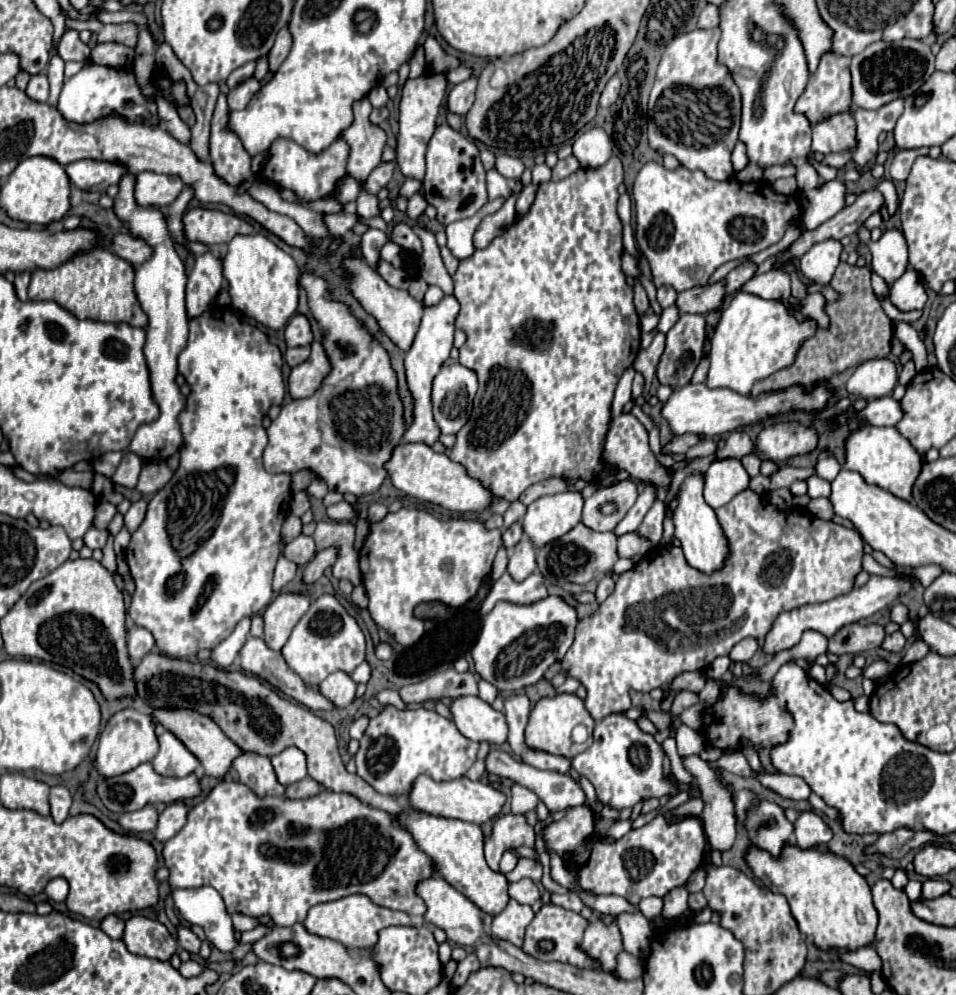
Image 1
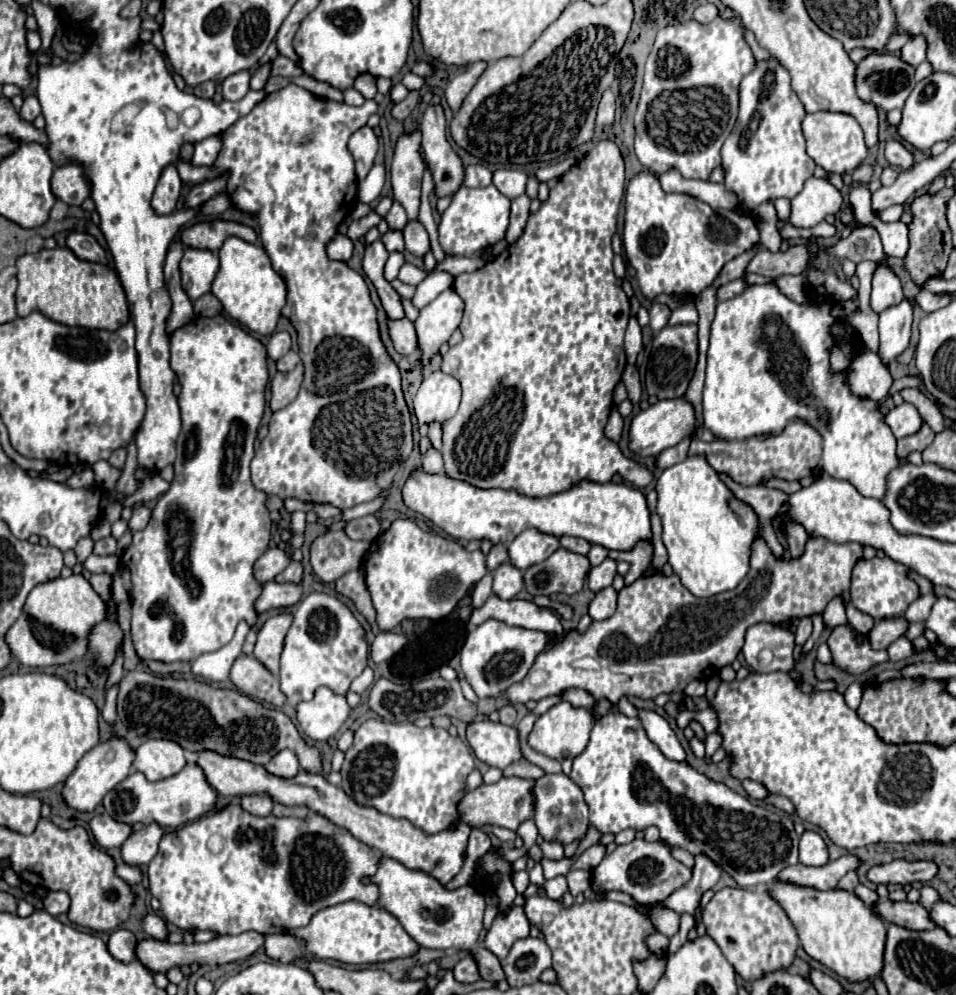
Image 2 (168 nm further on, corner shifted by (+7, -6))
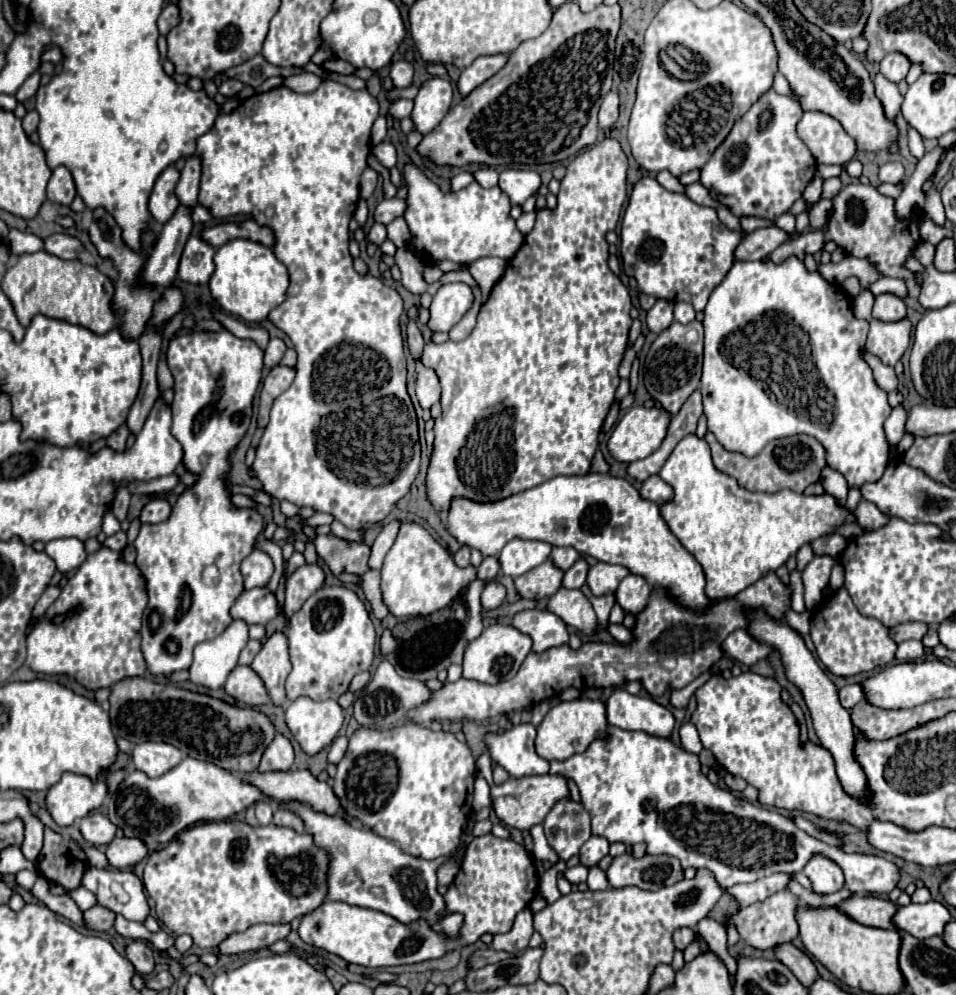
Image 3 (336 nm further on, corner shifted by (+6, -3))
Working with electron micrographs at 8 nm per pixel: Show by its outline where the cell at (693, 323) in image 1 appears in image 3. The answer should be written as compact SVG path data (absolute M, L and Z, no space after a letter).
M674 321L668 329L664 329L656 341L652 343L646 361L644 361L644 385L648 393L670 413L676 415L682 403L698 389L700 373L702 373L702 341L704 331L702 323L678 323Z

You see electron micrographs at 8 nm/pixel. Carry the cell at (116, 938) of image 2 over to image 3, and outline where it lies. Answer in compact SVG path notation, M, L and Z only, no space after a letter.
M132 941L126 947L126 955L128 955L128 961L134 965L134 969L140 975L150 975L154 971L154 967L156 967L154 953L144 941Z

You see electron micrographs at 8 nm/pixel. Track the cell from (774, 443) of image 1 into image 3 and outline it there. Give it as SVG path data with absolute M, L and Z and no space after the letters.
M706 433L704 437L712 449L712 459L716 469L720 469L722 473L734 477L738 481L740 487L748 489L748 491L762 491L762 493L776 493L782 489L790 489L794 493L802 493L808 485L820 481L820 473L826 467L826 455L824 455L824 447L808 437L808 435L792 435L792 437L784 437L784 439L776 439L772 443L768 443L760 455L756 457L746 457L742 453L730 453L726 451L712 433Z

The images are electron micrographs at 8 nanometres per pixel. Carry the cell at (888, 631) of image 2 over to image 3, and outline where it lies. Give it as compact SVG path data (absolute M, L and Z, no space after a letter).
M904 623L904 625L896 625L890 629L892 633L892 639L896 643L902 643L902 641L908 641L908 639L922 639L928 631L928 625L924 623Z

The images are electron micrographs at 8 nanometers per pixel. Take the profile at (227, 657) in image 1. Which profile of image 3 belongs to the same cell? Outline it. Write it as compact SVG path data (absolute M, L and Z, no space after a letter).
M234 621L224 633L214 639L202 641L194 649L194 663L190 667L190 681L208 689L220 689L238 665L240 651L248 643L248 625Z

